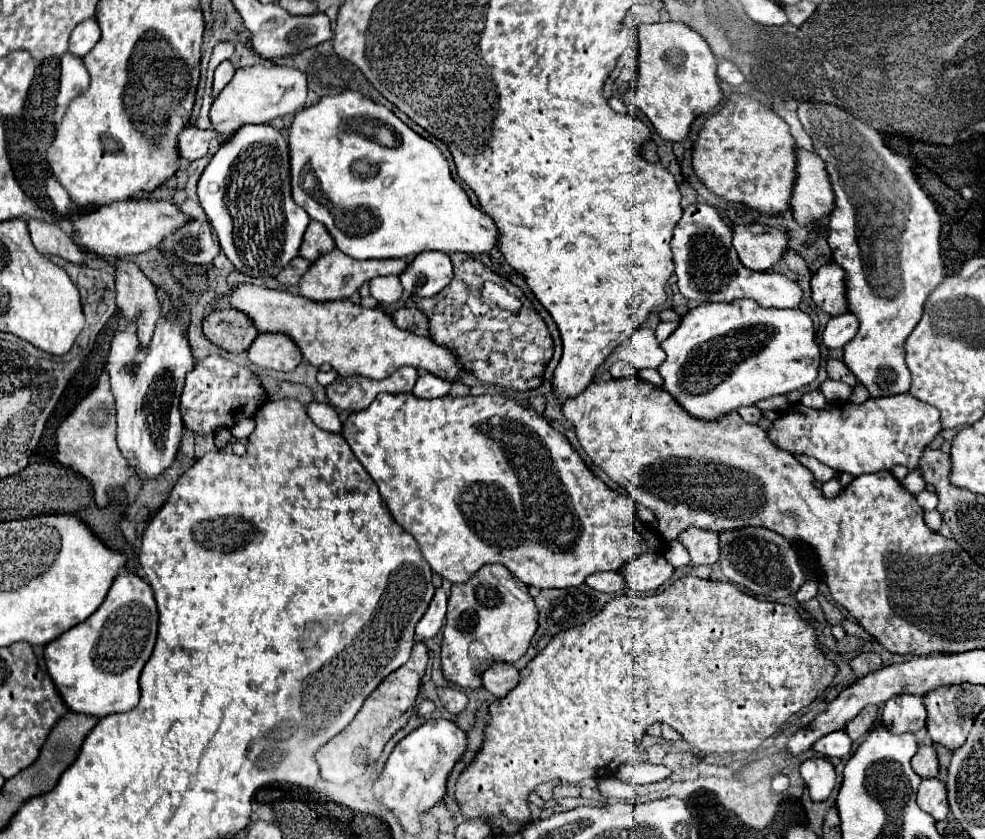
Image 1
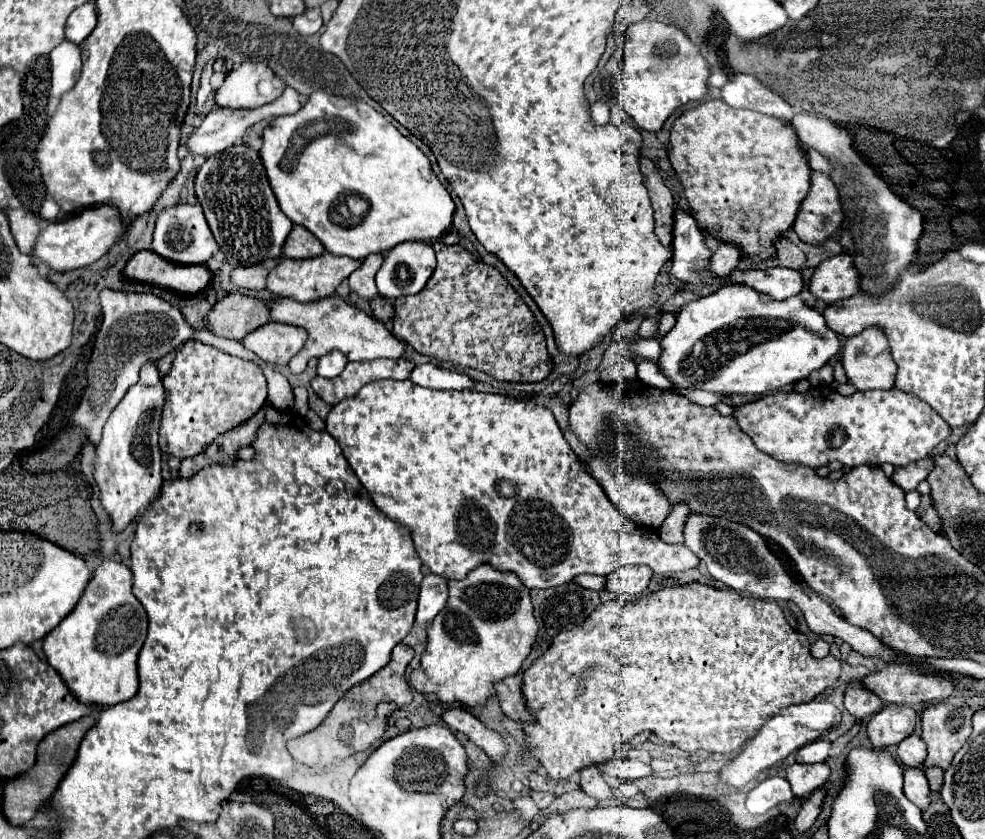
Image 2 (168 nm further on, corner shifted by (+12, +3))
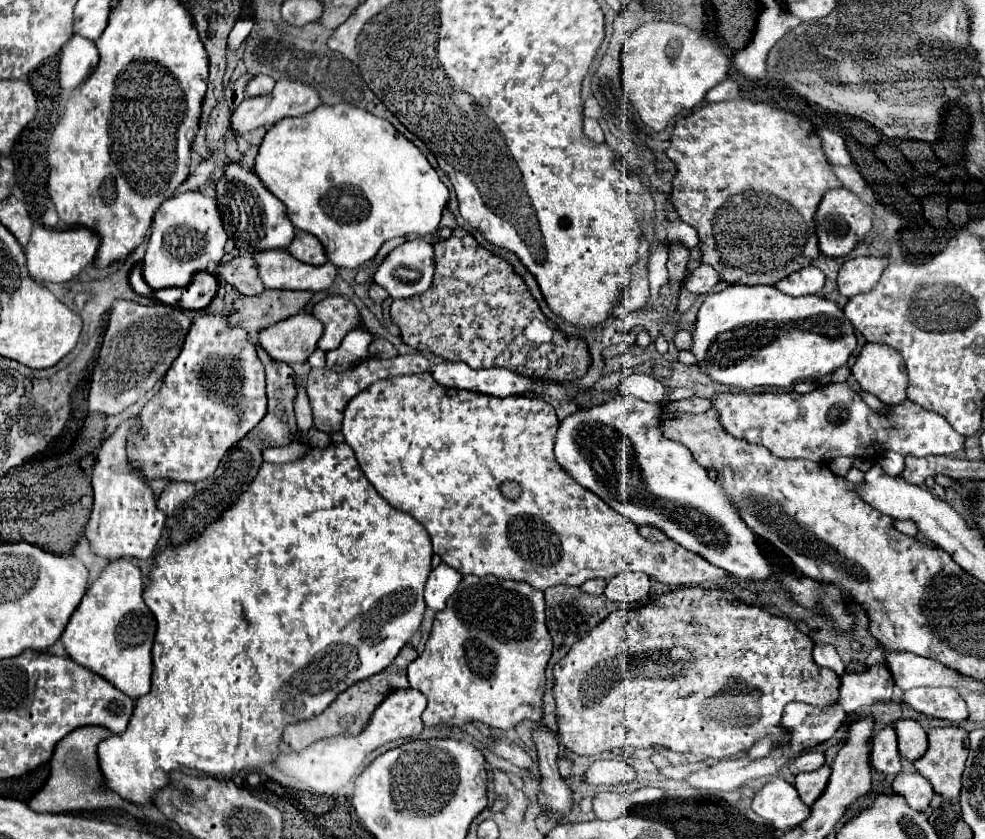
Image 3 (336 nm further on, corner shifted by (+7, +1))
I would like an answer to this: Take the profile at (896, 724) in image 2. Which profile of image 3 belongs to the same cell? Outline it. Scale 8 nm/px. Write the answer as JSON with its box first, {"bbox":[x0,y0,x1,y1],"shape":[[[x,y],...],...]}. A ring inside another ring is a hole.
{"bbox":[870,724,900,774],"shape":[[[888,724],[872,738],[870,762],[876,770],[880,770],[884,774],[898,774],[900,772],[900,756],[898,756],[898,742],[896,742],[894,724]]]}

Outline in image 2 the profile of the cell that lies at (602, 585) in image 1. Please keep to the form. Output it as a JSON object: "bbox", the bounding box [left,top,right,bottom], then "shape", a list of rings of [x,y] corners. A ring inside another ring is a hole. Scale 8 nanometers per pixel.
{"bbox":[575,574,605,590],"shape":[[[581,574],[575,578],[575,582],[587,590],[603,590],[605,588],[605,576],[595,574]]]}

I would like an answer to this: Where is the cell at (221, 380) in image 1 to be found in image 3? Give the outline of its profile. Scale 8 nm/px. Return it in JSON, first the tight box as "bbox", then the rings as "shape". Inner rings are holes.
{"bbox":[128,312,266,482],"shape":[[[226,312],[204,314],[194,318],[192,328],[184,340],[180,356],[172,362],[162,380],[160,392],[140,410],[140,424],[146,434],[132,434],[128,442],[128,458],[136,470],[148,480],[168,478],[196,482],[214,474],[226,450],[240,442],[266,414],[266,378],[258,352],[248,344],[242,328],[230,328],[226,324]]]}

